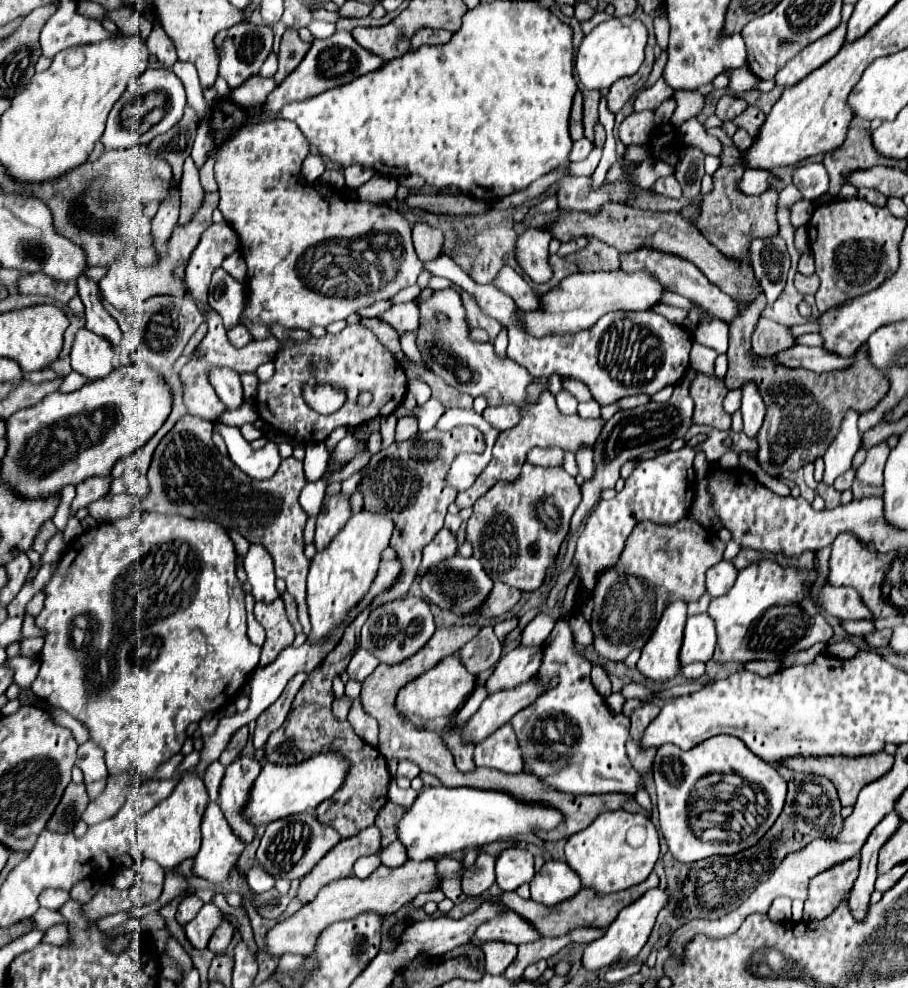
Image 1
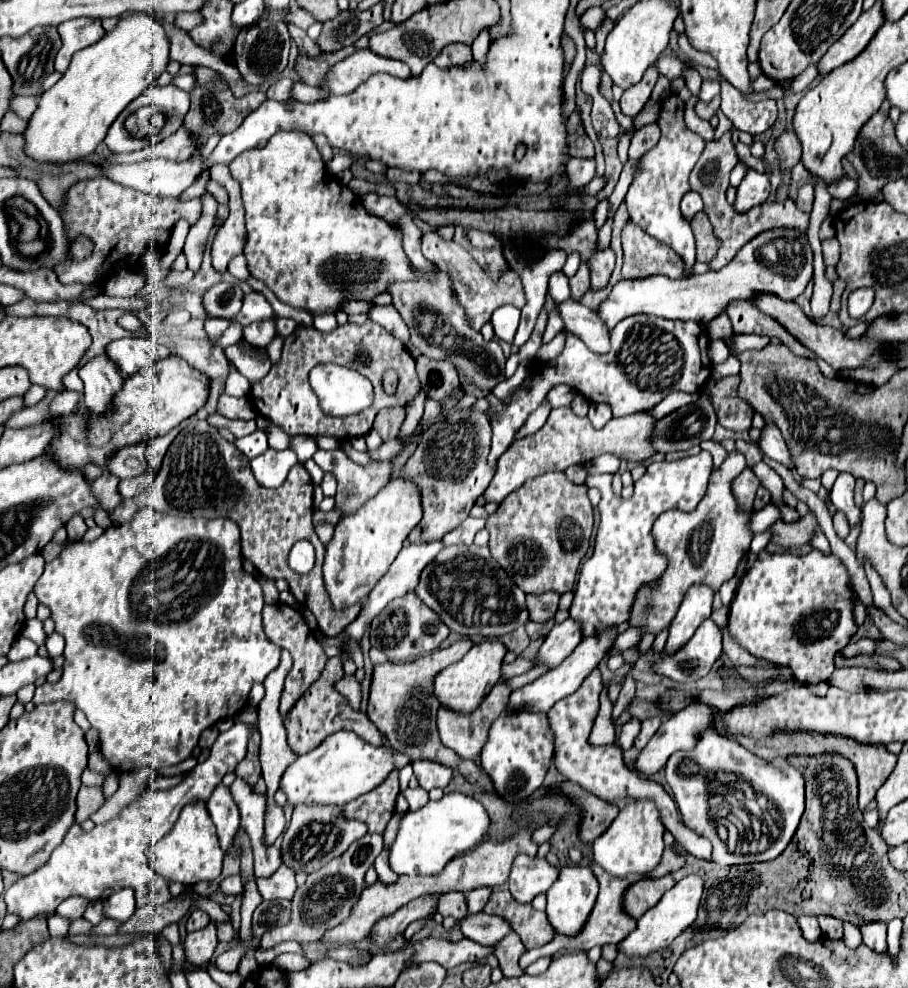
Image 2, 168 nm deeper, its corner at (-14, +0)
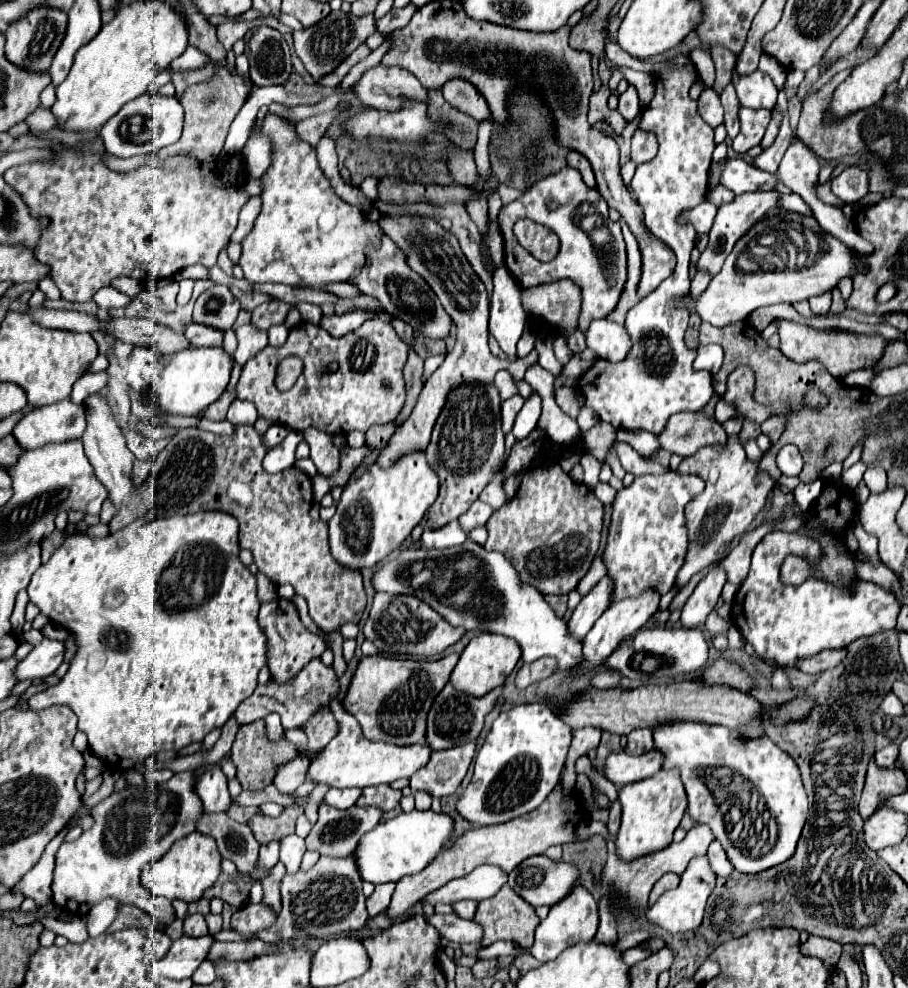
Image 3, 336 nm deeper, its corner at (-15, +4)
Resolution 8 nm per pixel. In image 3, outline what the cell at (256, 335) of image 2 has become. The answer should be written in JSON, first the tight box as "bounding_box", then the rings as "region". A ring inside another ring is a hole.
{"bounding_box":[251,300,291,330],"region":[[[267,300],[265,304],[261,304],[261,306],[257,306],[253,310],[251,324],[255,324],[261,330],[269,330],[269,326],[273,326],[273,324],[283,324],[287,314],[289,314],[289,310],[291,310],[289,302]]]}

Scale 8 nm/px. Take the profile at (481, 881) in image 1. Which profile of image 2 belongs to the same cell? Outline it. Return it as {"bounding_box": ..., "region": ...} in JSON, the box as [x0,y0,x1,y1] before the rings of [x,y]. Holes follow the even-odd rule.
{"bounding_box":[466,888,492,914],"region":[[[476,888],[476,890],[470,890],[466,894],[466,900],[468,900],[468,910],[470,914],[476,914],[476,912],[482,912],[482,908],[486,906],[488,898],[490,898],[492,890],[490,888]]]}

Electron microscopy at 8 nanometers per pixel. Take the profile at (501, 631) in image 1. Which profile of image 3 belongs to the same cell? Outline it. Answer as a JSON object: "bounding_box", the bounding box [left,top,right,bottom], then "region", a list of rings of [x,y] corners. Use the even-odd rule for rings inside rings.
{"bounding_box":[427,684,501,750],"region":[[[447,684],[437,694],[437,698],[427,714],[427,746],[431,750],[445,750],[445,748],[453,748],[453,746],[461,746],[465,742],[477,740],[477,736],[483,730],[483,720],[493,710],[499,696],[501,696],[501,688],[495,688],[481,698],[475,698],[475,696],[469,696],[469,694],[453,688],[451,684]]]}

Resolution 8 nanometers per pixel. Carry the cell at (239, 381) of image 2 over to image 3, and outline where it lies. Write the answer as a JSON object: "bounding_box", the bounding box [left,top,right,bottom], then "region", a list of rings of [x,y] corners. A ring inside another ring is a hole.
{"bounding_box":[185,322,223,348],"region":[[[193,322],[185,330],[185,338],[195,348],[199,348],[199,346],[221,346],[223,344],[223,332],[213,330],[209,326],[193,324]]]}

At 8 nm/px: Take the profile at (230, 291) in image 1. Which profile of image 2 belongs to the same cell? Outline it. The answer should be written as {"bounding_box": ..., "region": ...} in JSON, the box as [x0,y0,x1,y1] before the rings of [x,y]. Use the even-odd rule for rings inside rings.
{"bounding_box":[204,282,244,318],"region":[[[222,282],[212,286],[204,294],[204,308],[208,310],[210,316],[234,318],[242,308],[242,298],[244,298],[244,292],[238,284]]]}

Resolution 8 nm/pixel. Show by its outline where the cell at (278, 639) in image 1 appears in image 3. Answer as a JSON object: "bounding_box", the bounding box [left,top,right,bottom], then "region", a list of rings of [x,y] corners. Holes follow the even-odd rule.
{"bounding_box":[259,600,325,682],"region":[[[271,600],[267,604],[261,604],[259,608],[259,628],[267,636],[267,666],[271,670],[271,676],[277,682],[289,682],[307,662],[311,662],[315,656],[321,656],[325,650],[325,642],[321,636],[311,634],[299,620],[297,608],[291,600]]]}

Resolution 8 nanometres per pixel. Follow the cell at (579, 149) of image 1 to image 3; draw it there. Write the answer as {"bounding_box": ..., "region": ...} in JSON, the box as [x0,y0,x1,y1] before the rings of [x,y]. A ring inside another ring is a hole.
{"bounding_box":[499,166,627,332],"region":[[[565,166],[557,174],[551,174],[539,182],[535,182],[531,188],[525,190],[521,198],[515,202],[507,204],[499,212],[499,228],[505,238],[505,266],[513,274],[513,278],[521,284],[521,288],[533,288],[557,280],[571,280],[575,286],[581,288],[581,314],[577,322],[577,330],[587,332],[587,326],[595,318],[607,318],[625,288],[627,282],[627,255],[624,238],[619,222],[609,220],[607,216],[607,202],[601,198],[597,188],[589,188],[583,184],[581,174],[575,168]],[[519,218],[531,218],[543,226],[547,226],[551,232],[557,234],[559,238],[559,252],[553,260],[541,262],[533,258],[513,236],[513,224]],[[589,218],[603,218],[605,226],[611,230],[611,236],[615,242],[615,258],[611,258],[611,266],[607,266],[595,251],[595,246],[591,246],[591,222]]]}

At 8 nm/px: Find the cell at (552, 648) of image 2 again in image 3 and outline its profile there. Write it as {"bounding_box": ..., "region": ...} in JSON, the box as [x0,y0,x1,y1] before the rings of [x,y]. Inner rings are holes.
{"bounding_box":[569,576,611,638],"region":[[[603,576],[597,582],[597,586],[575,608],[575,612],[569,620],[569,632],[575,634],[575,638],[585,638],[587,632],[593,628],[595,620],[609,606],[611,606],[611,578]]]}

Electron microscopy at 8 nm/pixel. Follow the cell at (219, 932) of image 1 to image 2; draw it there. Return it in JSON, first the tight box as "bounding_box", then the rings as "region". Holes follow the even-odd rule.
{"bounding_box":[216,922,236,944],"region":[[[218,922],[216,928],[218,928],[218,940],[220,940],[222,944],[236,942],[236,932],[234,932],[234,928],[232,928],[230,922]]]}

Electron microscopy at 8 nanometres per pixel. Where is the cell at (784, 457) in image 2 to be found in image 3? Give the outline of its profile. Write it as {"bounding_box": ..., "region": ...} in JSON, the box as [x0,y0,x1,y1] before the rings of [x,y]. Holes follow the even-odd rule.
{"bounding_box":[777,446,803,476],"region":[[[783,446],[777,454],[777,466],[783,476],[799,476],[803,468],[803,458],[795,446]]]}

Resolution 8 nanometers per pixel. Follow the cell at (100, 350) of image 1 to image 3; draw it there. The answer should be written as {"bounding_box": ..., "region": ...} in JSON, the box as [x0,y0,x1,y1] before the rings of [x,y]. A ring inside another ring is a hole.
{"bounding_box":[81,394,135,508],"region":[[[93,394],[93,396],[89,396],[83,402],[83,406],[85,406],[85,412],[87,412],[87,430],[85,430],[83,438],[81,438],[81,442],[85,446],[85,456],[89,458],[91,466],[95,468],[95,476],[109,490],[109,498],[111,498],[113,506],[121,508],[123,502],[135,490],[135,486],[131,482],[131,466],[133,466],[135,456],[125,446],[125,436],[123,436],[117,420],[113,418],[113,412],[111,412],[107,400],[103,400],[97,394]]]}

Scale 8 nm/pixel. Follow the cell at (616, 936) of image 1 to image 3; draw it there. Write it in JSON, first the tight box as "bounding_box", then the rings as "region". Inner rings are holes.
{"bounding_box":[647,856,717,932],"region":[[[697,856],[689,862],[685,874],[681,876],[681,884],[675,890],[665,892],[647,912],[647,918],[651,924],[665,928],[667,932],[687,932],[687,930],[695,930],[699,928],[701,920],[703,920],[703,910],[707,904],[707,898],[711,894],[711,890],[715,888],[715,878],[717,874],[711,870],[707,856]]]}

